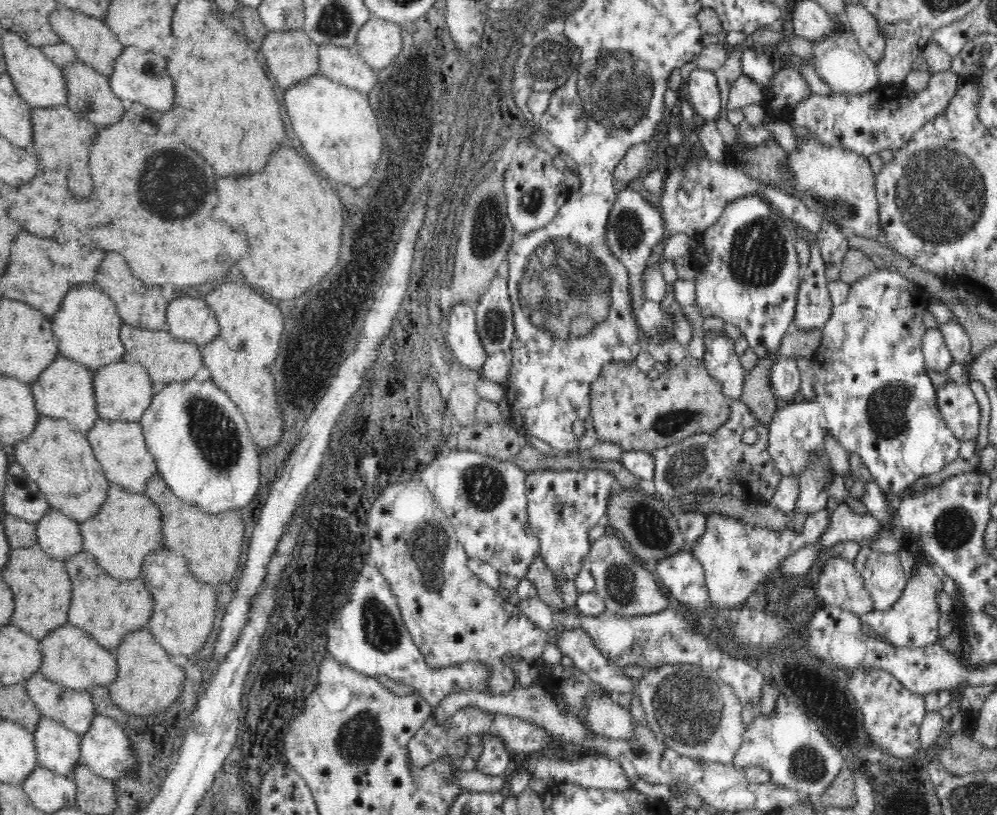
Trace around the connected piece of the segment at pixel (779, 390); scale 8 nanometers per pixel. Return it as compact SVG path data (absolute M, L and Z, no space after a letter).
M780 359L771 368L771 392L775 393L775 398L785 400L789 404L803 400L798 397L801 389L801 378L794 359Z

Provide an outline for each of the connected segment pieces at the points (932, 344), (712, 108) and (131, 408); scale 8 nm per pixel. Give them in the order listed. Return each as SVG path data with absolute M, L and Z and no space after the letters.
M939 327L927 329L923 336L921 349L925 367L930 371L946 374L947 368L953 363L953 358Z
M696 68L688 76L689 104L706 121L716 121L720 114L720 91L714 72Z
M126 358L112 364L104 364L93 372L92 390L95 407L102 419L140 423L152 400L155 388L148 371L138 362Z

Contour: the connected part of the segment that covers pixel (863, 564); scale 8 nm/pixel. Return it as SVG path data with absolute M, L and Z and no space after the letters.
M861 548L854 562L864 577L864 585L872 595L874 610L887 611L902 596L906 588L906 574L896 553L876 553Z

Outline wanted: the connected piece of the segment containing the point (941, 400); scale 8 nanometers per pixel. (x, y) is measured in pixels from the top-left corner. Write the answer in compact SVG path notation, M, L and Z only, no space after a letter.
M947 381L936 390L938 410L946 422L948 429L952 430L960 443L974 441L979 434L980 406L968 383Z

